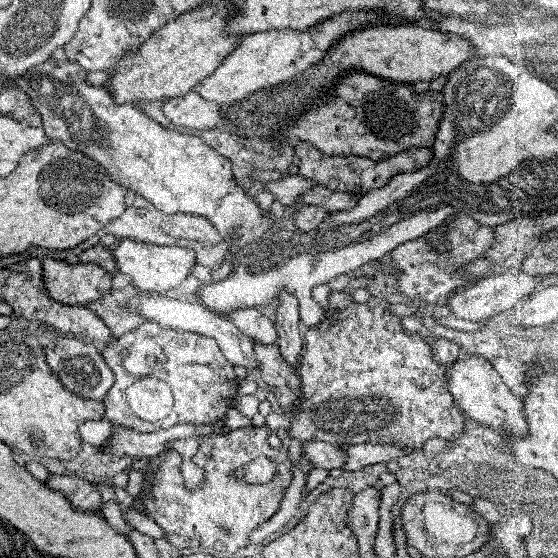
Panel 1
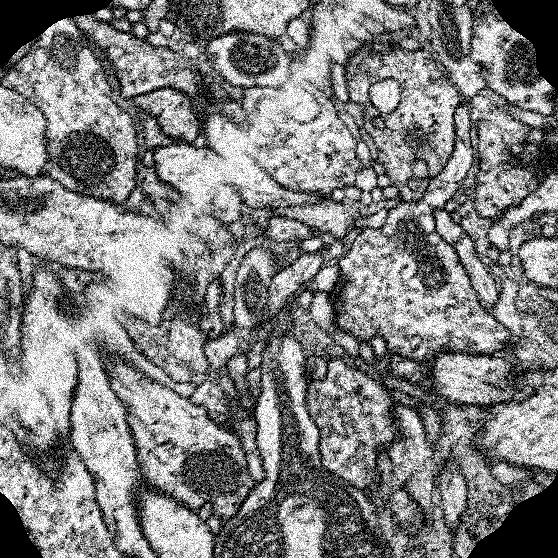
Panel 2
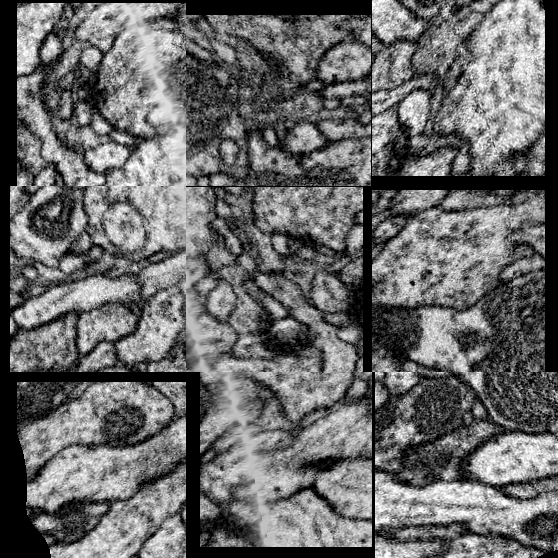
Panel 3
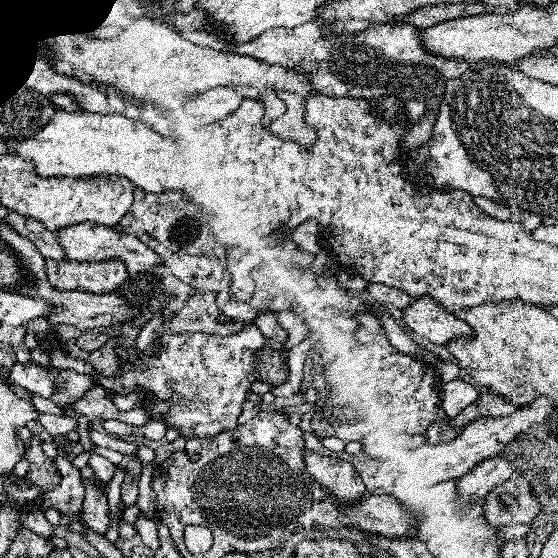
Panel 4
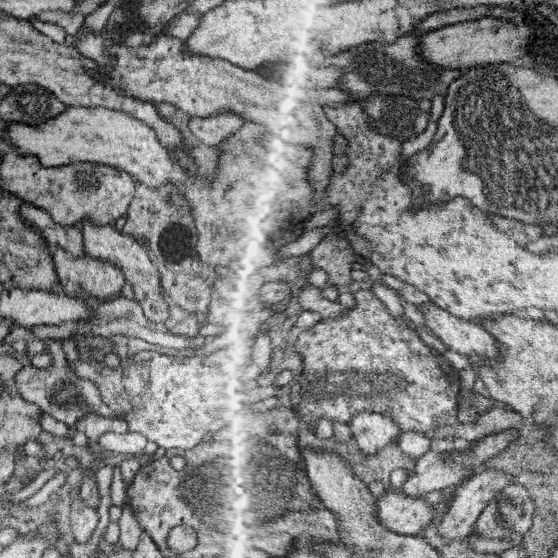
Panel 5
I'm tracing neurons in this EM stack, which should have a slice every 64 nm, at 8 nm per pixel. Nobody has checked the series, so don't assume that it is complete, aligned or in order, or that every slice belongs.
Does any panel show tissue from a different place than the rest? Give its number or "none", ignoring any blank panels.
none

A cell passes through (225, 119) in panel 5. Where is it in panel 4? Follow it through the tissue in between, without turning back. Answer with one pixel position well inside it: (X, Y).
(215, 105)

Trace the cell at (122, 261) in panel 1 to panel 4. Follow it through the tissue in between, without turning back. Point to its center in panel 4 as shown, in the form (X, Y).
(91, 243)

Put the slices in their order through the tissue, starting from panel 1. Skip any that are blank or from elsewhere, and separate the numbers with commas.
1, 2, 3, 5, 4

